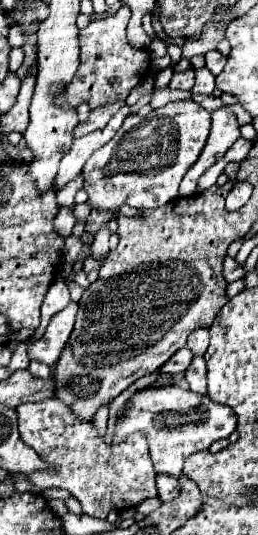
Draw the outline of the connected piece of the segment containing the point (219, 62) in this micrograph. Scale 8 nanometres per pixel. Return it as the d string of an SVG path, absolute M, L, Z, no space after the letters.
M211 50L211 52L205 54L205 60L207 60L207 68L217 76L217 74L221 74L221 70L225 68L227 56L223 56L219 50Z

